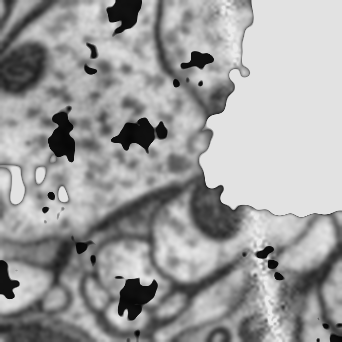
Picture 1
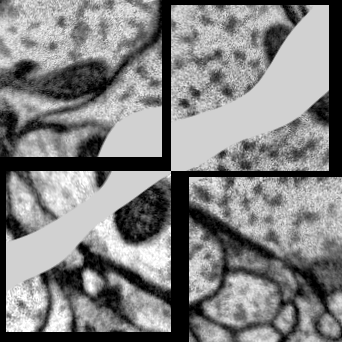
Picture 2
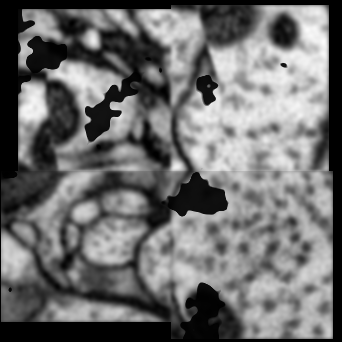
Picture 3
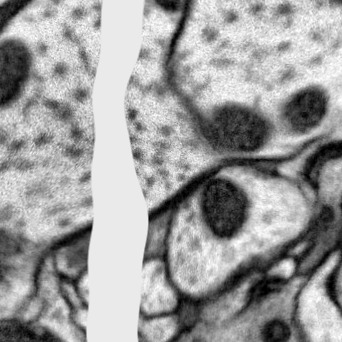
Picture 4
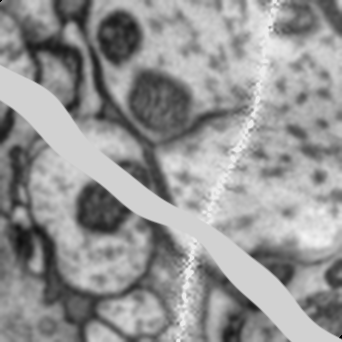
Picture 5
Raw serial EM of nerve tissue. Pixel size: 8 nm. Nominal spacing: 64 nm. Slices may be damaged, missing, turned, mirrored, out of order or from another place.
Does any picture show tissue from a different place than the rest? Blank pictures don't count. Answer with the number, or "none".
none

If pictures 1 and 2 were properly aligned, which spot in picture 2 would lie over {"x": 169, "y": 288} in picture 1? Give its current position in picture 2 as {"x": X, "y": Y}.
{"x": 203, "y": 309}

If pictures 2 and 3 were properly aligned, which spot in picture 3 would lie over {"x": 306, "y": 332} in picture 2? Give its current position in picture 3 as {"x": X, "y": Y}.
{"x": 48, "y": 221}

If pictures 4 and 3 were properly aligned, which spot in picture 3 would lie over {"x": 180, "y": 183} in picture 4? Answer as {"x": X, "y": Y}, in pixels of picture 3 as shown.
{"x": 321, "y": 175}

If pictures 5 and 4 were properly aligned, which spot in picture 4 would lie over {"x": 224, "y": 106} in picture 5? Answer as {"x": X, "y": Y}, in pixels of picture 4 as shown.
{"x": 183, "y": 92}

